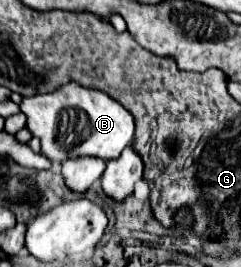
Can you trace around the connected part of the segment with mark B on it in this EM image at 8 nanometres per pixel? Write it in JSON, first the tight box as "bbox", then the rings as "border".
{"bbox":[20,83,134,163],"border":[[[68,83],[54,93],[24,97],[20,111],[26,115],[28,131],[40,139],[40,153],[52,163],[78,157],[112,161],[134,139],[134,119],[118,101],[102,91],[86,89],[76,83]]]}

